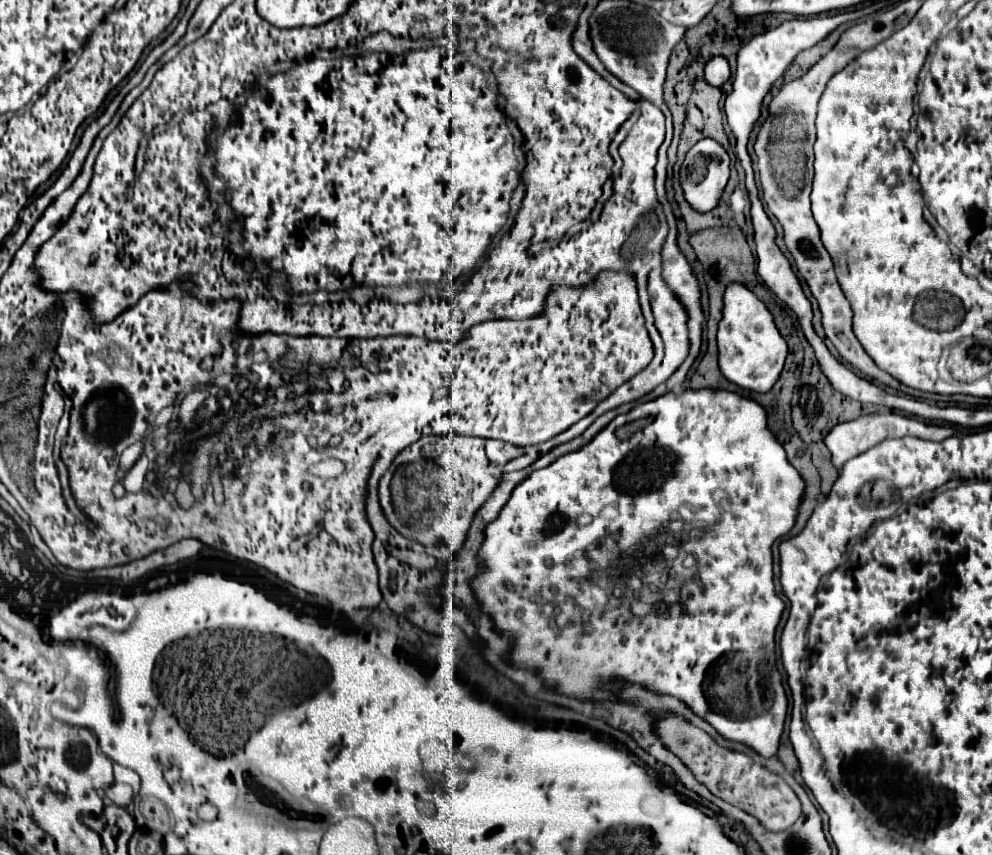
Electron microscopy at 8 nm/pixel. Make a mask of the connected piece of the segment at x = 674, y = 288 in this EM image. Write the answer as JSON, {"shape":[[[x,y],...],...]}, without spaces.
{"shape":[[[668,211],[666,215],[668,215],[668,237],[666,237],[664,249],[662,249],[662,277],[664,277],[666,285],[668,285],[668,289],[672,291],[672,295],[684,305],[684,309],[686,309],[686,313],[688,313],[688,339],[690,339],[690,351],[688,351],[686,361],[676,369],[676,373],[670,375],[670,379],[664,383],[666,389],[672,391],[672,389],[676,389],[676,387],[680,387],[680,385],[684,383],[686,373],[688,373],[692,361],[696,359],[696,355],[698,355],[698,351],[700,351],[700,333],[702,333],[704,315],[702,315],[702,305],[700,305],[700,287],[698,287],[698,281],[696,281],[696,277],[694,277],[692,269],[690,269],[690,263],[686,261],[686,257],[680,253],[680,249],[678,249],[678,245],[676,245],[676,221],[674,221],[674,215],[672,215],[670,211]]]}

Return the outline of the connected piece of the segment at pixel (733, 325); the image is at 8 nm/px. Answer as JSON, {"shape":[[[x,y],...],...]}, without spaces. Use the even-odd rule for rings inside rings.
{"shape":[[[732,283],[724,295],[724,317],[718,327],[718,351],[720,351],[720,371],[726,379],[742,389],[766,393],[778,381],[788,347],[784,337],[774,325],[772,313],[766,305],[740,283]]]}

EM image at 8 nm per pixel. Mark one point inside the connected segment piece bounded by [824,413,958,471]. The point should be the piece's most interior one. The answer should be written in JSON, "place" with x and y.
{"place":[847,440]}

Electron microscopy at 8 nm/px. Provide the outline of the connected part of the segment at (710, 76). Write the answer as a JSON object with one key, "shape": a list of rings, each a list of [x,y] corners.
{"shape":[[[712,57],[708,63],[706,63],[706,81],[714,87],[722,87],[728,79],[730,79],[730,65],[724,57]]]}

